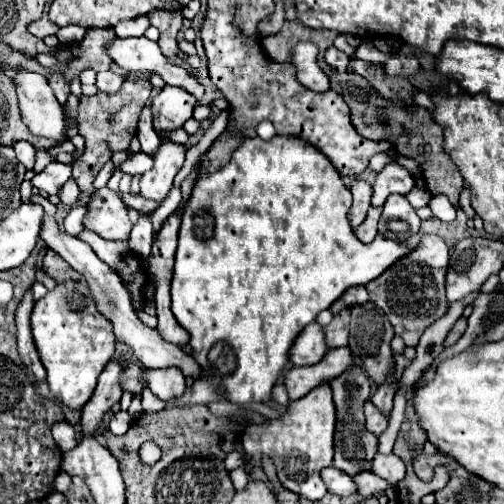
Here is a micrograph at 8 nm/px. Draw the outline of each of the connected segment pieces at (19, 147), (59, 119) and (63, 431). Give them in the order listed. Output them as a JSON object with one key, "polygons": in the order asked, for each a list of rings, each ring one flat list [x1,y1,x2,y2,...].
{"polygons":[[[16,141,16,143,14,143,14,151,16,151,18,161,20,161,26,169,32,169,36,149,34,149,30,143,26,143,26,141]],[[20,71,16,91,22,111,22,121,34,135,44,135,56,143,66,141,66,119,62,105,54,97,44,75]],[[58,421,52,425,52,435,54,435,54,441,60,449,72,449,76,447,78,439,76,439,76,431,70,423,66,421]]]}

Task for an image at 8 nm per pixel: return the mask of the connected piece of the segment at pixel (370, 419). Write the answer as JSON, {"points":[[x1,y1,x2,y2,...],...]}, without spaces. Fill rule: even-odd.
{"points":[[366,401,364,413,366,413,366,429,372,431,374,435,380,435,388,427,388,417,382,417,382,413,378,413,378,409,374,409,374,403]]}

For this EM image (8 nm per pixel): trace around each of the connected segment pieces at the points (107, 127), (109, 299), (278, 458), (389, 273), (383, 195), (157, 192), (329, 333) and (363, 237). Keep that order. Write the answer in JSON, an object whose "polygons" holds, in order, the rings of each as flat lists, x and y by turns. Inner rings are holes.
{"polygons":[[[128,79,124,81,122,89,116,95,106,95,106,93,96,93,92,97,82,95,80,97,80,115,78,115,78,123,80,123,80,135,86,139,86,147,82,151,82,155,72,163,72,175,74,181,78,183,78,187,84,193,94,195,94,177,98,175,98,171,112,161,112,155,116,151,128,151,132,137,136,135,136,127,138,127,138,117,140,111,144,109,144,105,148,103,152,93,152,85,146,79],[114,115,116,123,108,123,108,117]],[[32,195,32,203,42,205,44,211,46,211,46,213,44,213,44,221,42,221,42,233,40,233,40,237,46,241,46,245,48,245,50,249,54,249,54,251,56,251,60,257,64,257,76,271,80,271,80,273,84,275,84,279,88,281,88,287,90,287,90,291,92,291,92,295,94,295,94,299,96,299,98,311,104,313,104,315,112,321,112,325,114,325,116,341,120,341,120,343,124,343,126,347,130,347,130,351,136,355,136,359,138,359,140,363,144,363,144,367,154,367,154,369,178,367,184,375,192,375,192,377,196,379,196,377,200,375,200,371,198,371,200,365,198,365,190,355,186,355,178,345,172,345,172,343,164,341,156,329,144,325,144,323,136,317,130,299,126,299,126,293,124,293,126,287,122,285,120,277,118,277,104,261,98,259,98,255,92,251,92,247,90,247,88,243,84,243,84,241,80,241,80,239,76,239,76,237,72,237,72,235,68,235,68,233,60,233,60,229,58,229,58,225,56,225,56,219,54,219,56,205,52,205,52,203,50,203,46,197,42,197,42,195]],[[322,385,294,403,290,403,288,411,280,419,272,419,262,425,248,425,242,433,244,451,250,455,250,467,262,467,262,455,268,455,276,465,278,481,284,489,298,493,302,499,322,499,328,489,320,477,320,469,332,465,332,437,334,437,334,403,330,385]],[[426,233,422,235,416,249,408,253,408,257,402,257,402,261,396,261,382,273,382,277,376,277,366,285,370,293,370,301,376,303,390,319,394,333,404,339,408,347,416,347,420,341,420,335,446,313,446,293,444,293,444,277,448,269,450,249,444,239,438,235]],[[392,161,376,175,376,183,372,187,374,189,372,205,384,205,388,195,392,195,392,193,406,195,412,191,412,187,414,187,414,179,412,179,410,171]],[[162,143,158,153,152,157,154,167,146,171,140,179,140,195,156,203,162,203,172,187,176,173,184,163,184,153,186,153,184,145]],[[342,309,330,325,324,327,326,333,326,343,328,347,344,347,348,345,348,335,350,335,350,309]],[[370,207,370,209,368,209,368,215,366,215,366,221,364,221,358,229,354,229,354,235,356,235,362,243,372,243,372,241,374,241,380,213,382,213,382,207]]]}

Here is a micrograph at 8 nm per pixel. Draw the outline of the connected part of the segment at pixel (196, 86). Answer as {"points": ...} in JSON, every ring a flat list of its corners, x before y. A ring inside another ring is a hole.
{"points":[[128,37,128,39,116,39,106,53,120,65,132,71,144,71,144,73,158,73,164,83,182,87,190,91,196,99,204,95,204,87,190,77,190,73,184,67,172,65,160,51,158,43,146,39,146,37]]}

